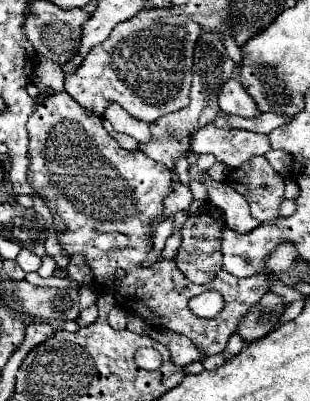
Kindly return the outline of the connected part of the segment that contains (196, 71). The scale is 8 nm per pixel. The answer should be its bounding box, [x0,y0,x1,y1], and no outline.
[140,31,236,167]

